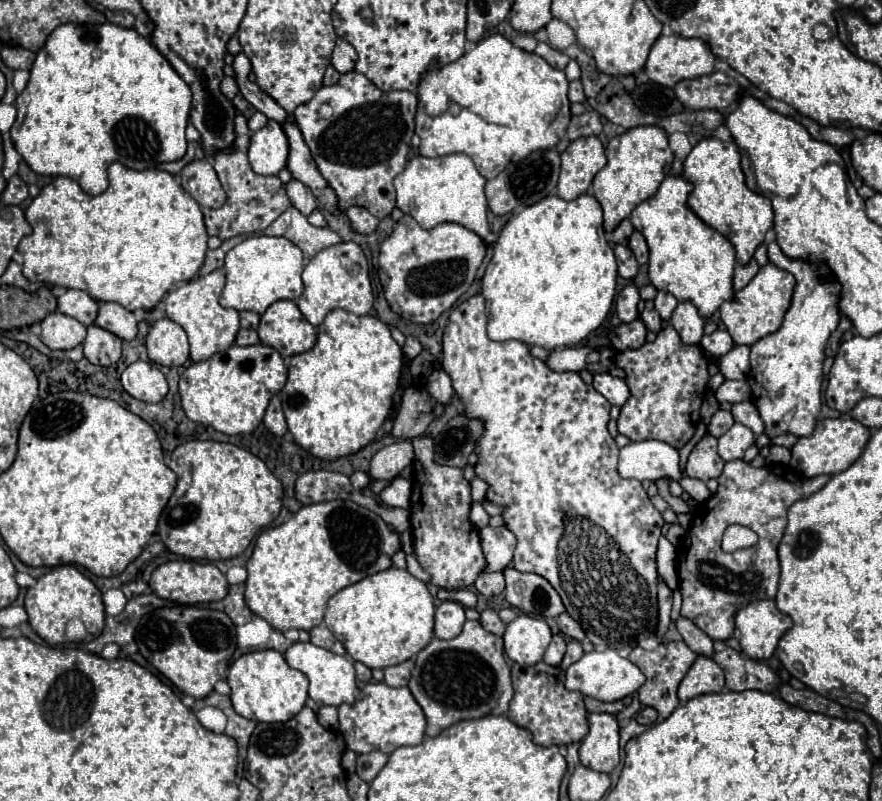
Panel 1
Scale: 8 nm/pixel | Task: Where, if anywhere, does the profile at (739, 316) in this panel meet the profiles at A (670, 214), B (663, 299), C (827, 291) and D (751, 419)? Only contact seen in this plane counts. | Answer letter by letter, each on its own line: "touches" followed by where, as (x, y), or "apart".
A: touches (728, 300)
B: apart
C: touches (790, 300)
D: apart

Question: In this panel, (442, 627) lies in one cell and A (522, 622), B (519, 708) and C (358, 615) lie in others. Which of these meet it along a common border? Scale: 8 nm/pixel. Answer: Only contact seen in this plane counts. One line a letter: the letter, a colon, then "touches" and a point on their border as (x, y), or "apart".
A: apart
B: apart
C: touches (433, 621)

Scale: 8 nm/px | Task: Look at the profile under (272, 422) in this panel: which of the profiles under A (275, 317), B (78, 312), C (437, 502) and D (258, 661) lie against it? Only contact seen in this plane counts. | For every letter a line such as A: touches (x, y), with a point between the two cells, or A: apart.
A: apart
B: apart
C: apart
D: apart

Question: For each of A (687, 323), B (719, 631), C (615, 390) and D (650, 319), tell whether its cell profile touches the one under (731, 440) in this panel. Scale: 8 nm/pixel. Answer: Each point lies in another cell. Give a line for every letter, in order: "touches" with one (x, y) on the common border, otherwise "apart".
A: apart
B: touches (733, 459)
C: apart
D: apart

